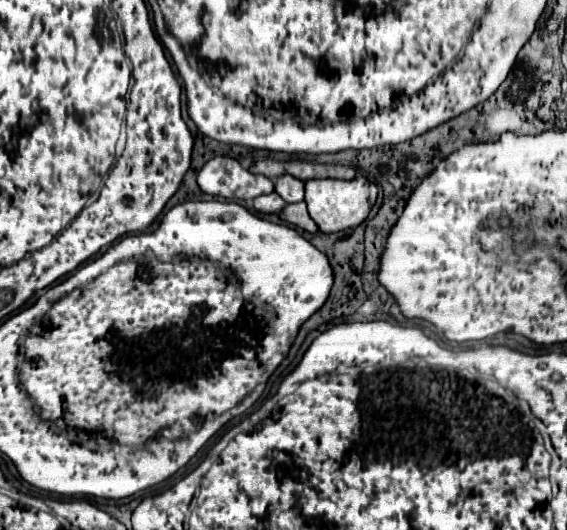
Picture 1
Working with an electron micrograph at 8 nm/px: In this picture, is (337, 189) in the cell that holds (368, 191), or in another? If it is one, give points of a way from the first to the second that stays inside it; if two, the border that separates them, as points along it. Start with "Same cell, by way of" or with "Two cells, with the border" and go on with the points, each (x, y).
Same cell, by way of (352, 193)

